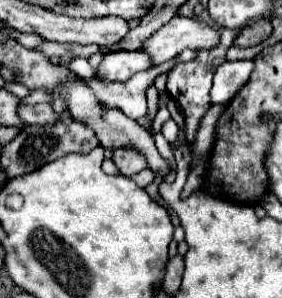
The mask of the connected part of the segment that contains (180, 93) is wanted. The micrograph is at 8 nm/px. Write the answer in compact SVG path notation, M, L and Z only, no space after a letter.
M220 34L220 44L210 50L196 50L196 58L186 62L186 64L176 64L174 70L168 74L168 84L166 90L174 102L184 112L186 120L186 140L194 138L194 128L198 128L198 120L202 114L206 114L206 108L210 108L210 86L212 86L212 74L214 70L226 62L226 50L228 50L228 34Z

